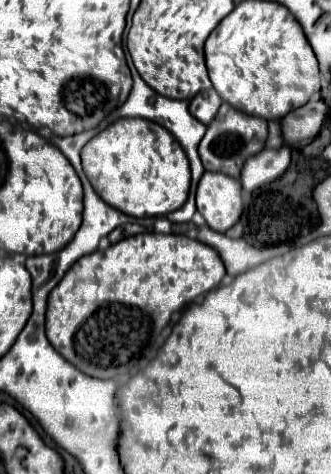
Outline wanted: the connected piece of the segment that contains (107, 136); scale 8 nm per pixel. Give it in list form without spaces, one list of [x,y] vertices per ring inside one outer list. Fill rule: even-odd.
[[[121,118],[113,122],[85,144],[81,160],[93,190],[107,204],[129,216],[165,216],[179,210],[189,196],[189,160],[177,140],[155,122],[143,118]]]

